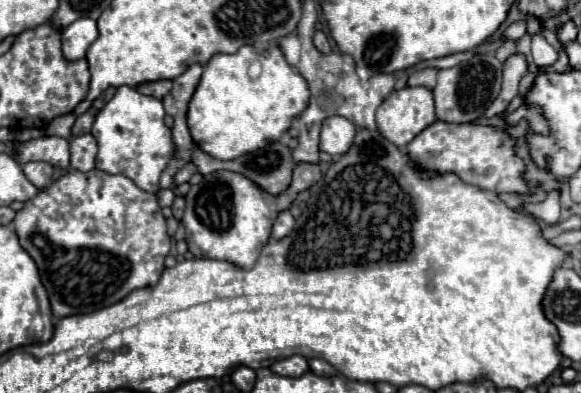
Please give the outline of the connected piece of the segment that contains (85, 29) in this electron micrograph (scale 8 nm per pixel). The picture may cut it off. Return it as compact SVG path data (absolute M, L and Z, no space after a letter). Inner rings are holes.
M80 18L64 28L62 52L66 58L84 58L90 44L98 38L98 26L92 18Z

